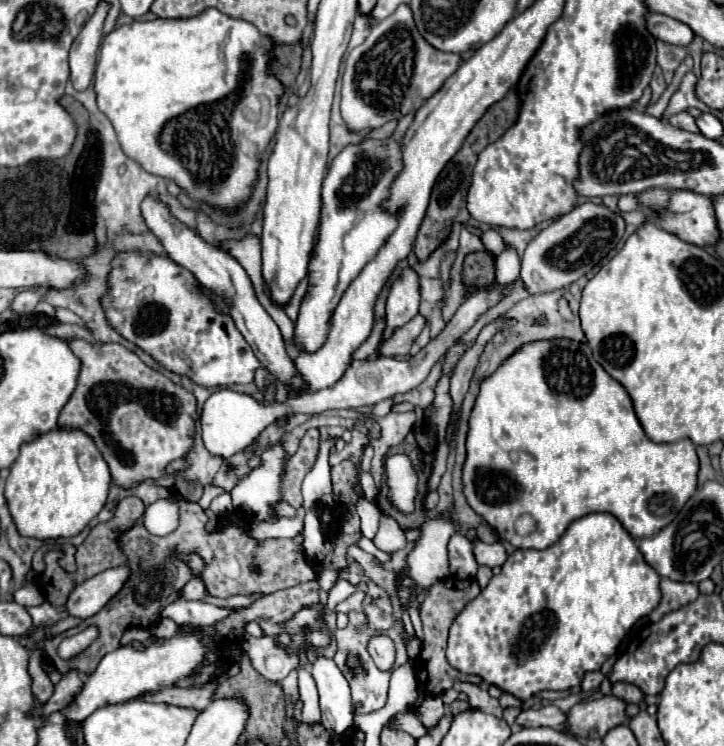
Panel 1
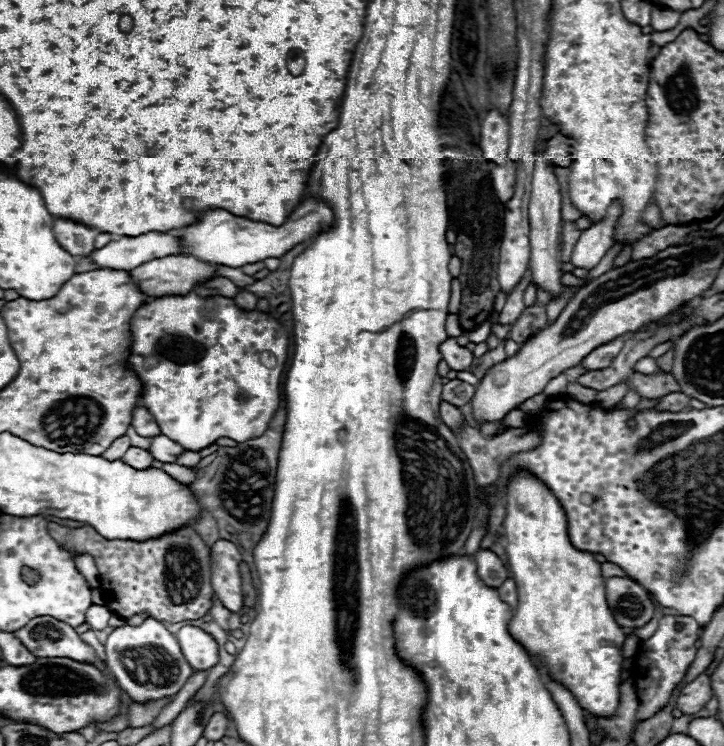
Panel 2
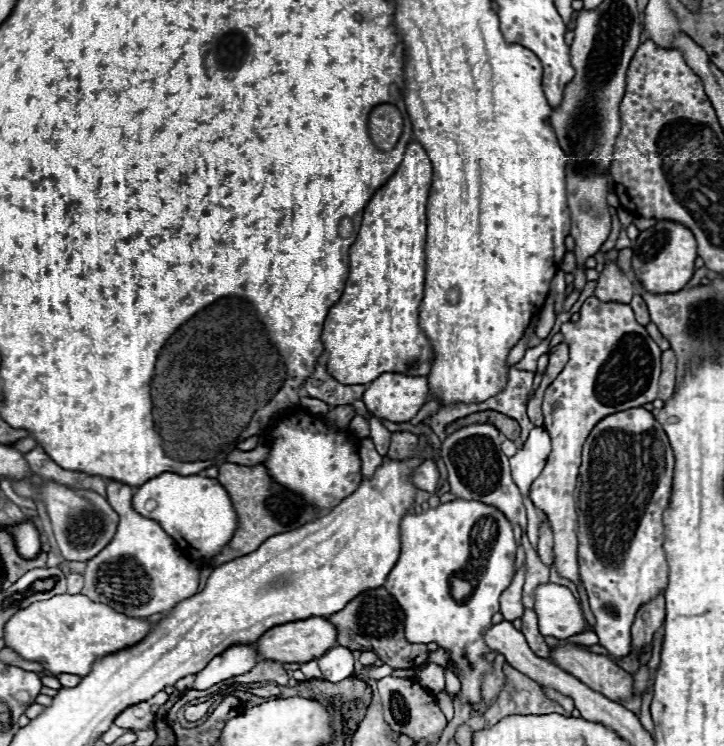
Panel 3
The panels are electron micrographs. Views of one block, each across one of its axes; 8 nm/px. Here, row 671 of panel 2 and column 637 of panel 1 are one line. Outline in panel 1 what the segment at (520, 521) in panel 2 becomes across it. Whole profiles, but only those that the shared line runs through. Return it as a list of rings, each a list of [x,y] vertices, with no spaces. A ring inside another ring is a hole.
[[[594,512],[594,514],[586,514],[578,520],[574,520],[568,530],[564,532],[564,536],[552,544],[546,550],[516,550],[512,556],[508,556],[508,560],[504,562],[502,570],[492,576],[490,584],[470,602],[466,604],[466,608],[458,614],[458,618],[454,620],[452,628],[450,628],[450,638],[448,638],[448,662],[458,668],[464,674],[478,674],[482,676],[484,682],[498,686],[500,690],[528,700],[532,694],[542,692],[542,690],[568,690],[580,684],[584,672],[590,670],[600,670],[600,666],[616,652],[618,644],[622,642],[622,638],[626,636],[626,632],[644,616],[648,616],[656,604],[660,602],[660,576],[656,576],[654,568],[648,568],[648,562],[644,560],[644,556],[640,556],[638,544],[636,540],[628,534],[628,530],[620,524],[620,520],[608,512]]]

